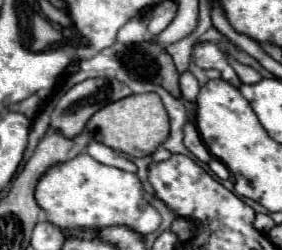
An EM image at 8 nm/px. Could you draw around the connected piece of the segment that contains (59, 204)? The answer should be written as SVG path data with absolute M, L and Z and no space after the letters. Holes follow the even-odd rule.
M79 154L73 160L53 166L45 172L35 188L35 200L45 210L47 220L61 228L101 228L113 224L125 224L141 234L157 230L161 224L159 212L145 202L143 186L139 178L131 172L105 166L93 160L89 154ZM141 202L141 204L139 204Z

